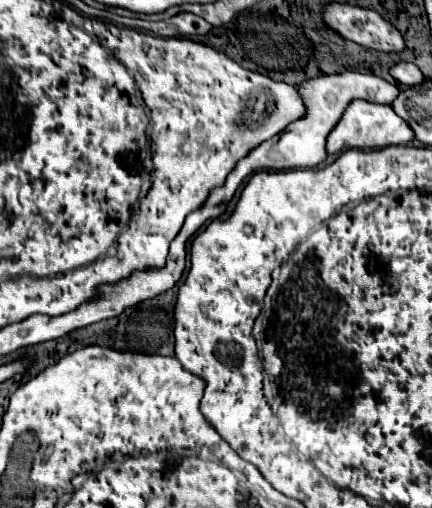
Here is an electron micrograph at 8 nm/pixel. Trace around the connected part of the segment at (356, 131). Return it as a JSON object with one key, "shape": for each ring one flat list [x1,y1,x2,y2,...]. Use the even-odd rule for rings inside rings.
{"shape":[[355,99,345,109,341,121,331,129,327,137,327,153,339,153,343,149,381,149,389,145,405,145,413,141,411,127,393,113,391,105,369,103,363,99]]}

